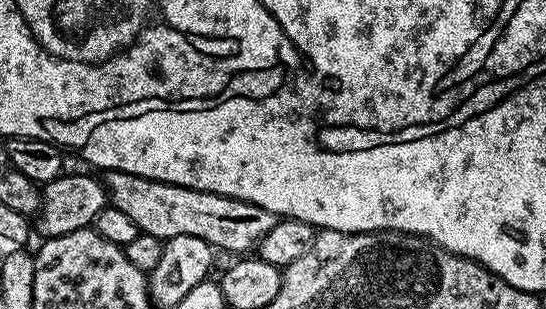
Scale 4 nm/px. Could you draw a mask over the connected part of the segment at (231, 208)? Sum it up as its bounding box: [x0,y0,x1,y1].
[104,170,279,256]

